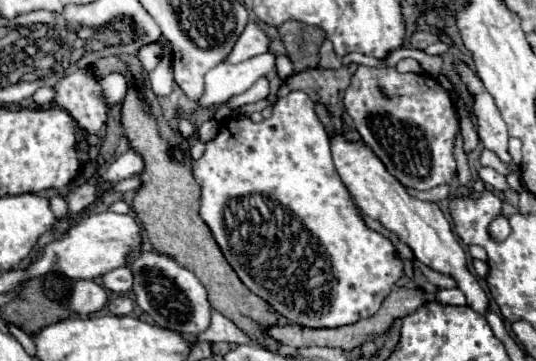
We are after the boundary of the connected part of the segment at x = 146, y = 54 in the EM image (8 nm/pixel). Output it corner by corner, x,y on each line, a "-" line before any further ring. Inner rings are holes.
149,42
147,46
141,46
141,48
137,50
137,58
141,60
141,64
143,64
143,68
145,68
147,72
151,72
151,70
159,64
161,54
163,54
163,48
161,48
159,42

